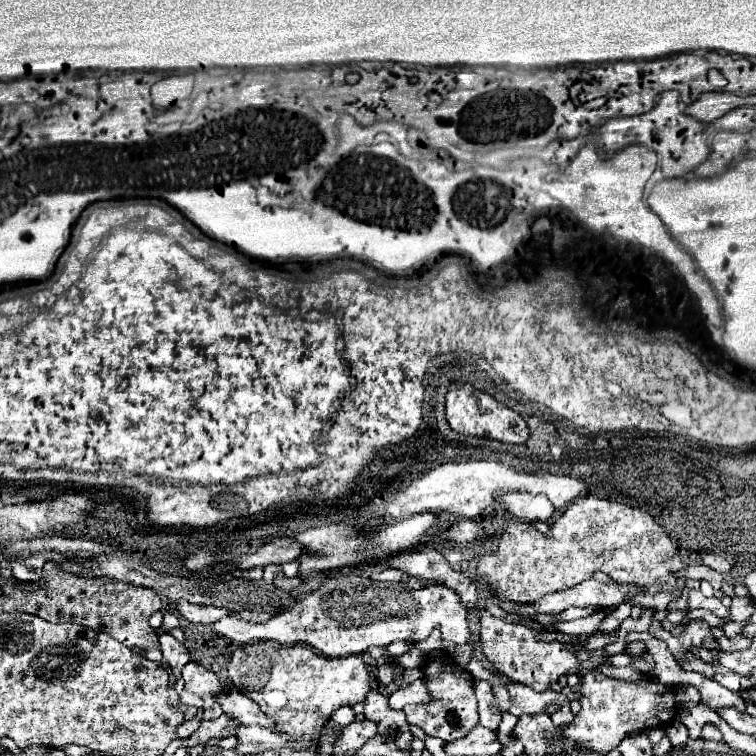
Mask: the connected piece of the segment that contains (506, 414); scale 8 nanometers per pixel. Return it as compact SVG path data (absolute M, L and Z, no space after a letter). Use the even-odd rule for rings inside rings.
M451 384L447 392L447 420L451 428L459 434L477 434L477 436L491 434L493 440L509 444L523 444L529 438L529 428L519 412L503 406L491 394L481 392L479 388L473 388L469 384Z

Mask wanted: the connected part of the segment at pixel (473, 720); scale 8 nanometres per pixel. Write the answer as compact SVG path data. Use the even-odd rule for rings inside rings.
M451 656L429 658L423 666L423 680L427 680L427 688L431 688L431 692L435 692L439 700L435 700L435 704L421 704L419 708L403 708L409 724L417 724L425 730L425 734L441 738L443 742L463 738L471 728L479 724L473 680L463 668L453 662Z

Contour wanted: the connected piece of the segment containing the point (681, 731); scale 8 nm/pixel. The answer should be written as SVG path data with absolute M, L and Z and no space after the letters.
M671 722L671 724L667 724L667 736L671 738L673 746L683 746L687 742L689 734L687 734L687 728L683 724Z

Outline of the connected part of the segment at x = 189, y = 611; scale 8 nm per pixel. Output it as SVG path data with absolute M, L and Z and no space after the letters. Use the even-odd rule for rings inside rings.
M179 600L175 602L175 608L177 612L193 622L193 624L213 624L217 620L221 620L223 616L227 616L227 610L225 608L217 608L217 606L195 606L195 604L189 604L187 600Z

